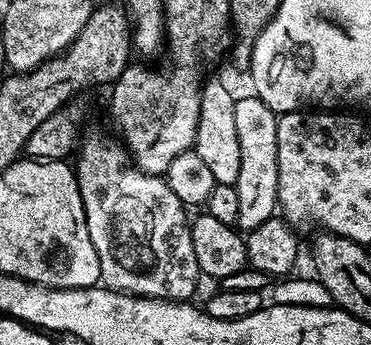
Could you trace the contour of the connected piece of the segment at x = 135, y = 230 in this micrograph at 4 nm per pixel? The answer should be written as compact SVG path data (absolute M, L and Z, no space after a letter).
M92 136L88 141L86 140L79 145L78 157L80 156L80 161L75 161L74 171L76 173L76 181L78 182L78 190L82 194L84 213L86 214L86 226L90 230L90 242L94 242L94 250L98 250L100 278L103 287L113 288L115 292L128 292L132 296L152 296L156 300L191 301L193 299L192 295L196 292L196 283L202 280L202 273L198 266L198 258L194 258L194 242L192 241L190 216L186 214L188 212L186 211L185 204L179 200L177 194L174 194L164 176L151 176L135 167L130 159L130 153L127 148L123 146L111 148L110 145L104 144L104 140L100 136Z

